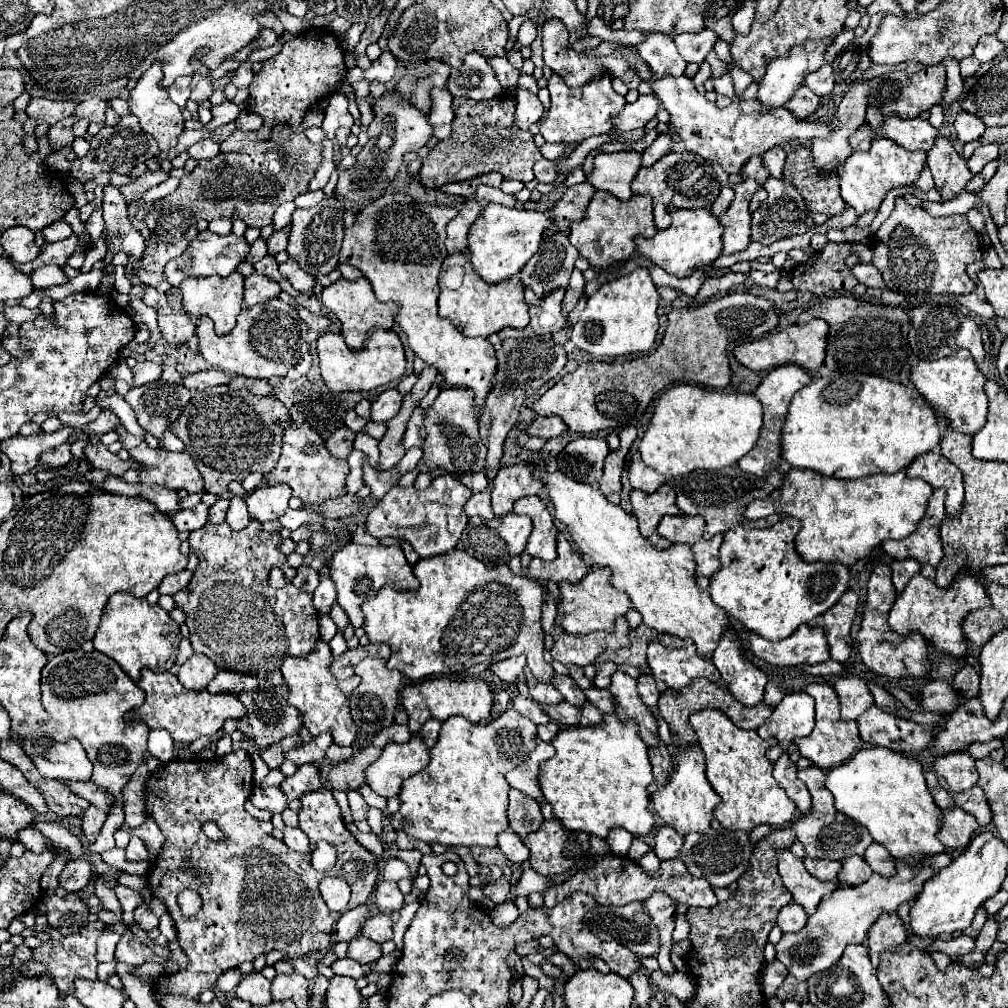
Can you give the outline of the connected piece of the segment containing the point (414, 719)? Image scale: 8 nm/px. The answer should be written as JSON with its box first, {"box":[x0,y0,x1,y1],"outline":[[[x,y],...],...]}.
{"box":[402,679,492,733],"outline":[[[426,679],[418,683],[410,683],[402,689],[402,705],[408,713],[408,729],[412,733],[420,731],[420,727],[428,719],[438,719],[444,721],[446,717],[452,715],[462,715],[472,723],[482,723],[490,717],[492,711],[492,691],[482,679],[472,679],[472,681],[452,681],[452,679]]]}

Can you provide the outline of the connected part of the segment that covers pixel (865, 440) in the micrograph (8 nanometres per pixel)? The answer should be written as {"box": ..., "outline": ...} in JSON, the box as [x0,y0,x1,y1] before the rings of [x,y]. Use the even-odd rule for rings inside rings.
{"box":[782,371,940,479],"outline":[[[840,371],[818,377],[798,391],[790,403],[782,429],[782,457],[792,467],[812,469],[836,479],[860,479],[874,473],[892,475],[904,471],[918,455],[932,451],[938,443],[940,429],[936,413],[916,389],[874,375]]]}

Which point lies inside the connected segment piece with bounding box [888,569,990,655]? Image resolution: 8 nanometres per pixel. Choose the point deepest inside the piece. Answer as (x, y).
(937, 613)

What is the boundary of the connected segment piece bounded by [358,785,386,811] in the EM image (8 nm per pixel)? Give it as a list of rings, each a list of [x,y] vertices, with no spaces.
[[[364,785],[364,787],[360,787],[358,789],[360,793],[362,793],[362,797],[364,797],[364,801],[370,805],[370,807],[378,807],[378,809],[386,809],[386,799],[382,797],[382,795],[378,795],[378,793],[374,793],[374,791],[370,791],[370,787],[368,785]]]

